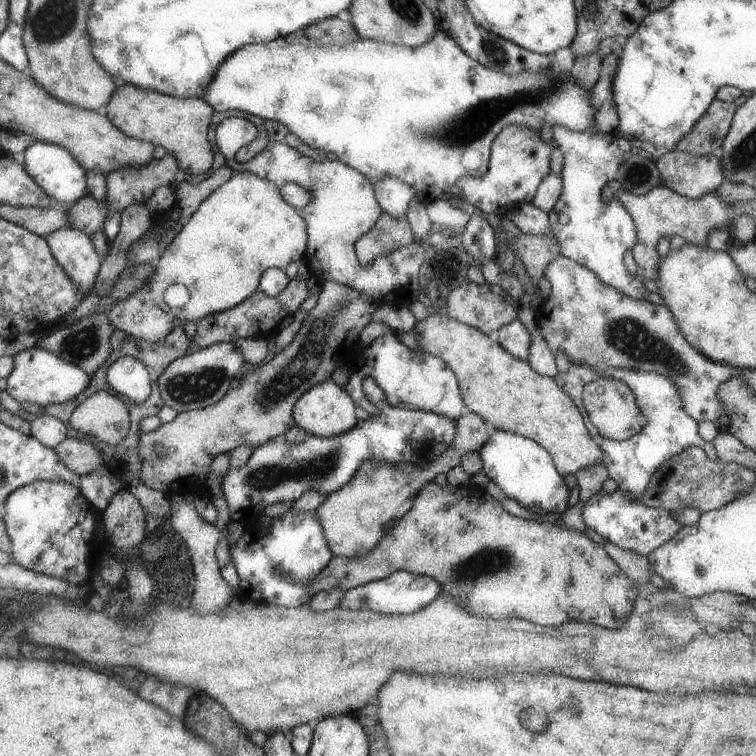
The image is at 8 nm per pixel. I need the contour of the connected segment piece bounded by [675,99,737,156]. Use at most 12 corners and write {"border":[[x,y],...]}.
{"border":[[714,99],[676,151],[719,153],[737,106]]}

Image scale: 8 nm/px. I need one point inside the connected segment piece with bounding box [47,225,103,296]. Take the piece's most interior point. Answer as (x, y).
(73, 247)

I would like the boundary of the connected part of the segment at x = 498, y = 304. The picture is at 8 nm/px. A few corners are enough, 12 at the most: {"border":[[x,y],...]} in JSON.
{"border":[[466,280],[447,298],[450,318],[487,334],[517,318],[500,284]]}

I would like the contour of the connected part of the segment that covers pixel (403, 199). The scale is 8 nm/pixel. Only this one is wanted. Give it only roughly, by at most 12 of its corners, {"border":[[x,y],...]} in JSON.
{"border":[[394,177],[374,187],[383,212],[406,217],[414,189]]}

